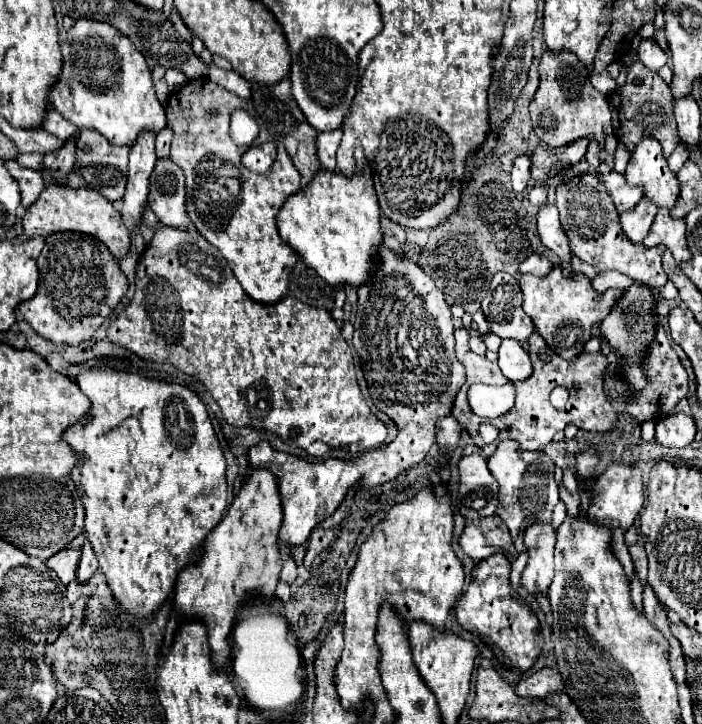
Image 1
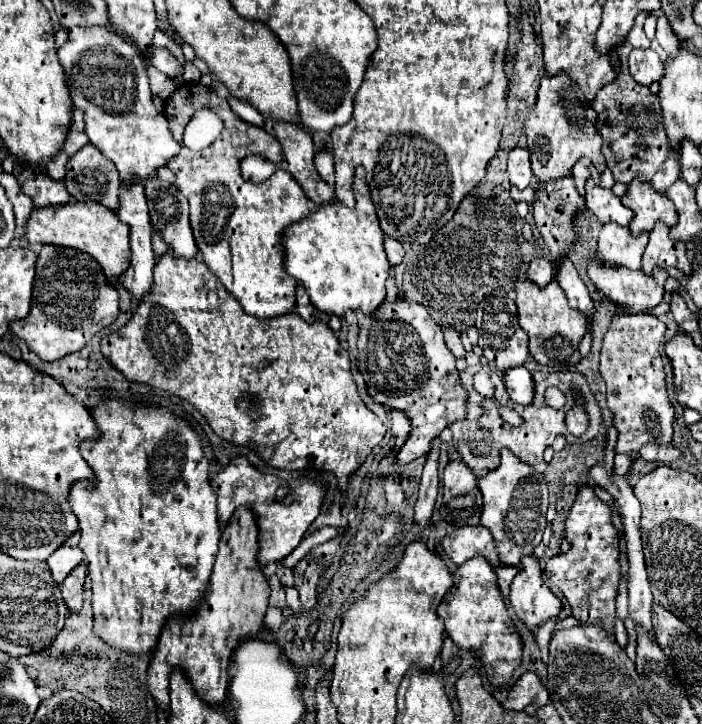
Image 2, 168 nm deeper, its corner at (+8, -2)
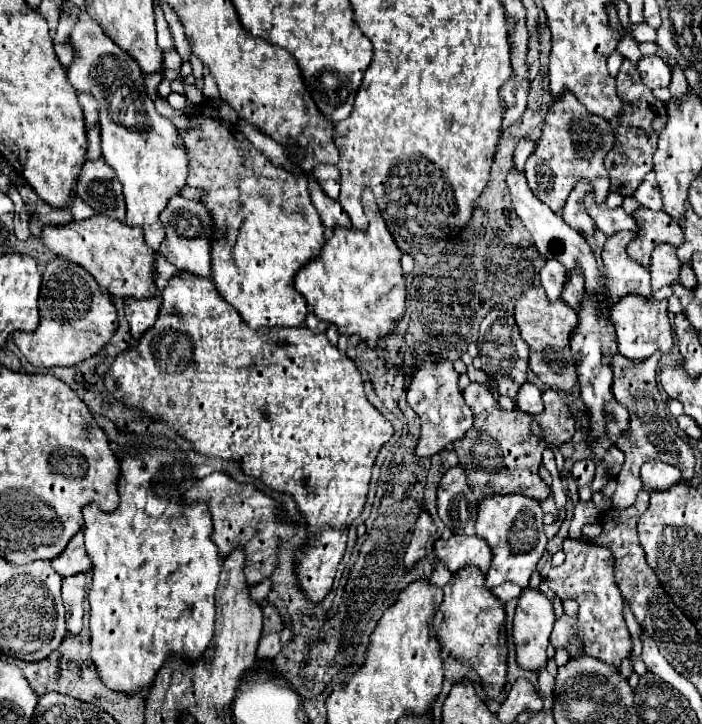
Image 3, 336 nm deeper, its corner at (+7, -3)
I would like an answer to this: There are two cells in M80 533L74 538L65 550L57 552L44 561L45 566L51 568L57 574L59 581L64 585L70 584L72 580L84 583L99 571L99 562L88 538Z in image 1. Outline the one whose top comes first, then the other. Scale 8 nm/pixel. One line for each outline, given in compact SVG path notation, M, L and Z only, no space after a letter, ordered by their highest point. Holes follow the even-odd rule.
M80 533L78 538L74 538L65 550L57 552L54 556L50 556L44 561L45 566L51 568L57 574L59 581L64 585L70 584L72 580L76 579L76 571L78 569L80 556L82 554L82 545L84 543L84 536Z
M87 537L85 540L82 545L82 554L76 571L76 579L79 583L86 582L94 573L99 571L99 562L96 553L94 553L94 548Z

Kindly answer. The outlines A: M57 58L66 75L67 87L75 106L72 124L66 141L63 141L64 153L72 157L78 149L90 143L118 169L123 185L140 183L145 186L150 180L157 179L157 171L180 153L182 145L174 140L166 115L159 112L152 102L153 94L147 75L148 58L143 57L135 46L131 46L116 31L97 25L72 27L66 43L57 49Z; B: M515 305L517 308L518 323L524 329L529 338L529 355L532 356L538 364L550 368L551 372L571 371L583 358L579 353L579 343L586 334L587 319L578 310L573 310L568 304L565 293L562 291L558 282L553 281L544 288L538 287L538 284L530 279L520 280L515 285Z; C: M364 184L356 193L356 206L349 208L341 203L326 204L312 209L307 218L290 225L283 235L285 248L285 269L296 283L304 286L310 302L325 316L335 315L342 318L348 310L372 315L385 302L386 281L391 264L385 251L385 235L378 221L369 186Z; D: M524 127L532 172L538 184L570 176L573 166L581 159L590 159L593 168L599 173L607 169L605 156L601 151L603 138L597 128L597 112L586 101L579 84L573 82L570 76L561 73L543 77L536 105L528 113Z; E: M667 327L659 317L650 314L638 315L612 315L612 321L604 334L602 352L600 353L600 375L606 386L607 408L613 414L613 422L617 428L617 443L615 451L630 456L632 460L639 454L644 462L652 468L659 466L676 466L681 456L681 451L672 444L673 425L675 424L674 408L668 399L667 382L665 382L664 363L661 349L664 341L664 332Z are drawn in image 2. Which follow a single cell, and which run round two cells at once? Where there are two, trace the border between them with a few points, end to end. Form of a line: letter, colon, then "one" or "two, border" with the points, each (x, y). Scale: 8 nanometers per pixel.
A: two, border (75, 108), (78, 107), (82, 110), (84, 131), (89, 142)
B: one
C: one
D: one
E: two, border (672, 445), (645, 443), (639, 449), (639, 453)

